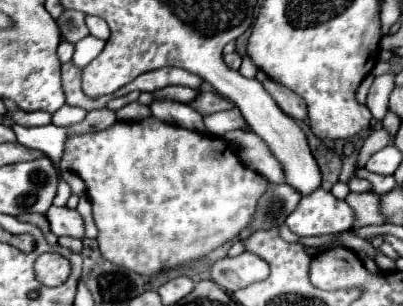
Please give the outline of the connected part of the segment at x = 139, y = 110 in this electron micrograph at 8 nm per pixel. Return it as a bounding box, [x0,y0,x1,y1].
[117,101,151,121]

